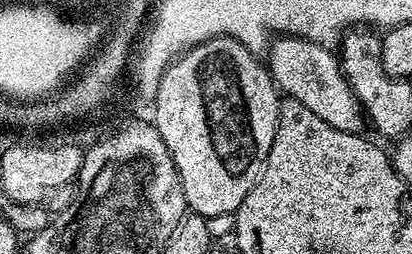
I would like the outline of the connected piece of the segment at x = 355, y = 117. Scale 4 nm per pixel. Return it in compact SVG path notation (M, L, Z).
M280 34L271 41L267 52L266 67L271 72L277 89L287 99L302 102L302 106L314 110L314 114L318 114L322 122L330 122L334 130L357 134L365 131L364 109L361 108L350 82L340 71L340 57L333 49L323 48L318 42L310 42L303 36Z

